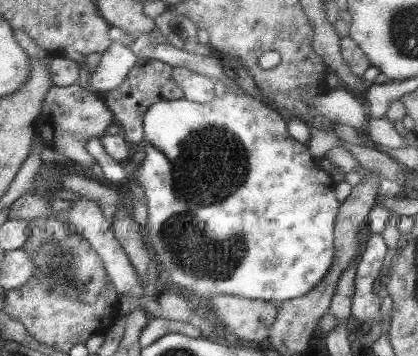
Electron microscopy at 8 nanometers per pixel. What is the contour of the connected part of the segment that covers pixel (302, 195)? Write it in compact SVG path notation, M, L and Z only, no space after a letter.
M239 87L237 89L227 89L220 97L216 97L212 101L208 101L207 103L194 103L192 101L186 101L183 97L178 98L177 100L170 101L157 101L153 103L151 106L148 106L148 109L144 112L142 116L141 126L143 127L143 141L142 148L145 150L145 155L138 166L130 166L130 165L122 165L121 163L114 161L112 158L108 157L101 146L100 137L94 136L89 137L86 140L85 148L86 151L91 155L91 158L95 161L95 163L102 170L102 178L106 179L110 183L115 183L119 185L123 185L125 180L128 178L134 179L138 186L141 187L142 191L144 191L144 198L146 199L146 222L145 222L145 231L143 232L144 240L148 243L148 246L151 248L151 252L155 255L155 260L159 263L159 267L162 267L161 274L164 277L164 280L167 282L169 287L172 287L173 291L178 294L188 295L192 298L192 300L202 300L205 297L208 299L212 297L212 295L233 295L234 297L245 298L251 301L286 301L286 300L294 300L295 297L301 297L305 293L308 293L321 279L322 276L325 275L326 270L330 267L331 261L333 260L333 223L335 220L335 216L339 207L339 202L335 199L334 188L336 187L336 183L334 183L332 177L318 168L316 165L313 154L311 154L307 148L308 144L302 144L300 142L296 142L293 138L288 135L286 130L287 121L282 119L282 116L274 109L269 106L264 105L260 101L256 101L249 93L244 93Z

